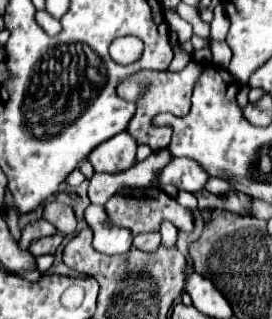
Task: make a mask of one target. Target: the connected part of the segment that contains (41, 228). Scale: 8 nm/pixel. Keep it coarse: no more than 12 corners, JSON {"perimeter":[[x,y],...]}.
{"perimeter":[[45,219],[27,223],[19,247],[45,235],[57,233],[57,229]]}

